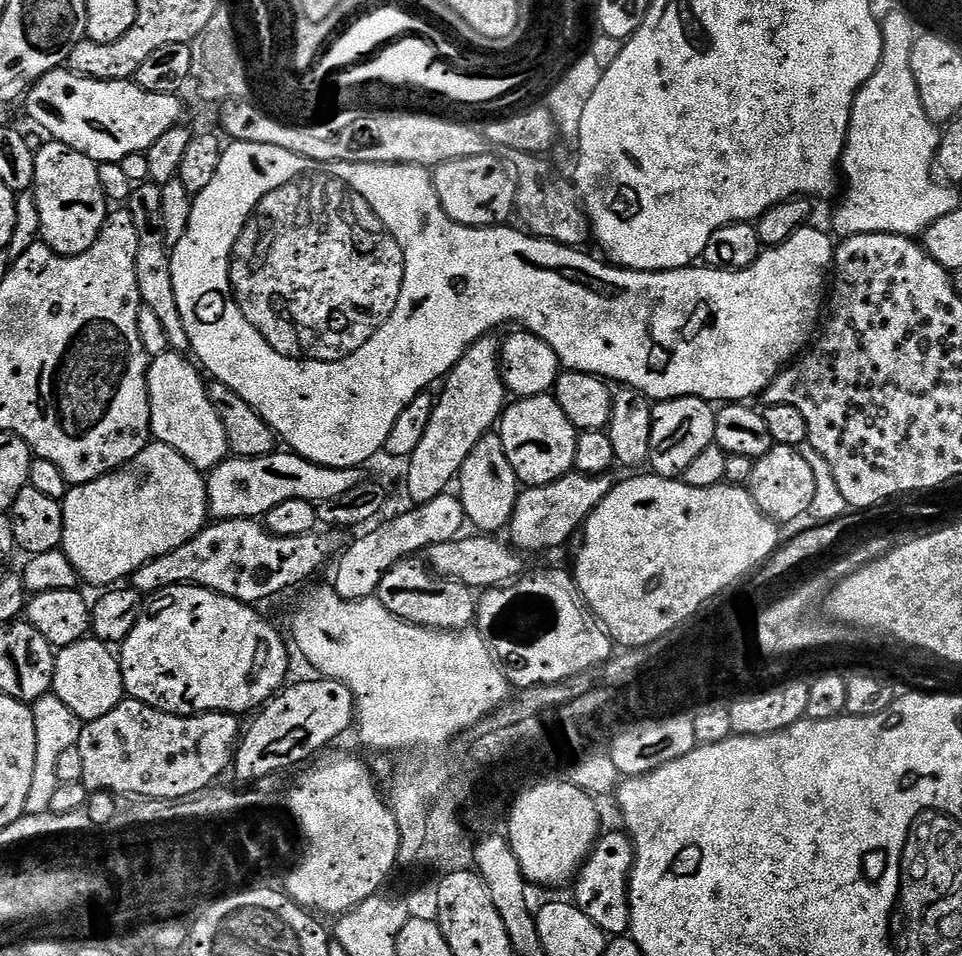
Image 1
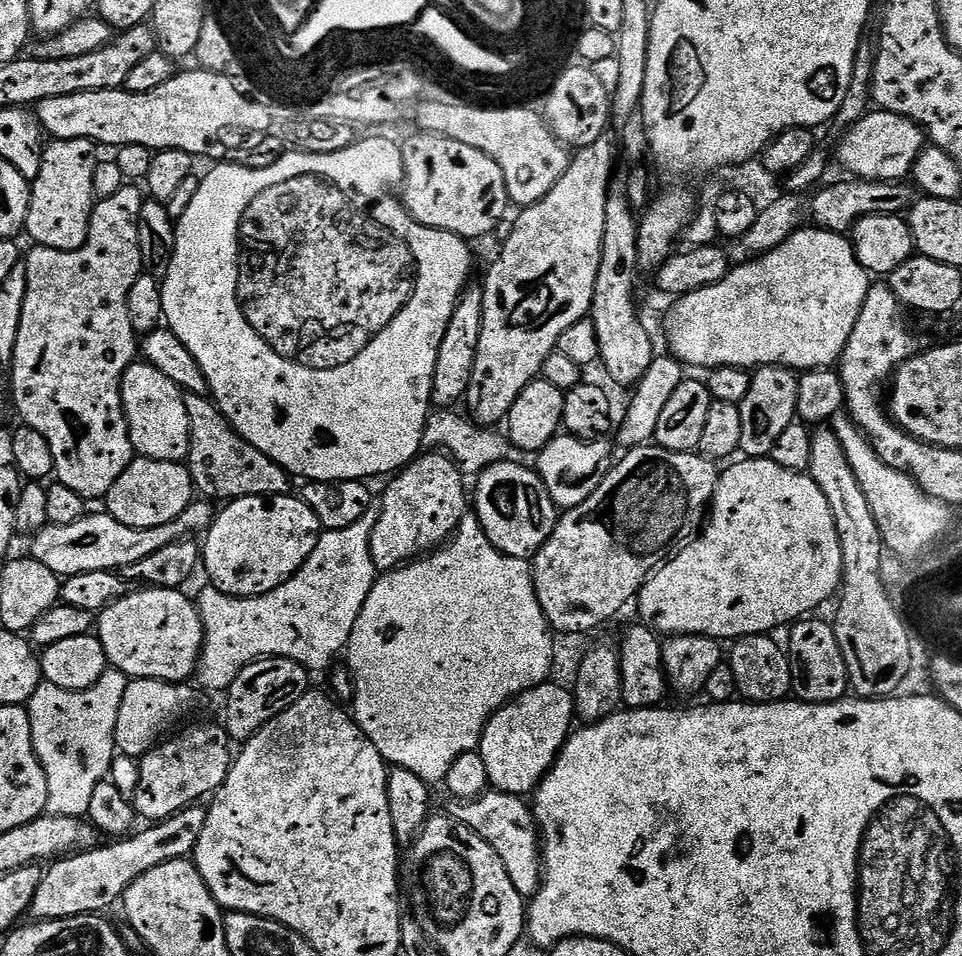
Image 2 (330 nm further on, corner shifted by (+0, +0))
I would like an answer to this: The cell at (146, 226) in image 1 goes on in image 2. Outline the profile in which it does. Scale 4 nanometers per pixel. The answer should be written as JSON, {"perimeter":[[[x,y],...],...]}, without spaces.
{"perimeter":[[[185,395],[184,401],[190,418],[190,450],[186,467],[192,476],[193,489],[201,497],[212,502],[227,502],[247,496],[282,496],[289,491],[288,471],[243,440],[208,396]]]}

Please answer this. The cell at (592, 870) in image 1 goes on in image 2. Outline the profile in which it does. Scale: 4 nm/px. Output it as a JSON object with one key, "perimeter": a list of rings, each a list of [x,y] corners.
{"perimeter":[[[495,790],[452,805],[452,819],[474,830],[474,834],[478,834],[494,854],[498,854],[502,866],[506,866],[506,874],[510,874],[510,882],[514,882],[514,890],[525,898],[535,896],[542,883],[542,841],[531,807],[521,797]]]}

